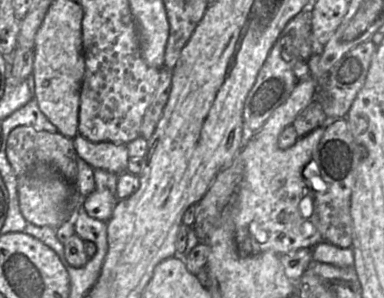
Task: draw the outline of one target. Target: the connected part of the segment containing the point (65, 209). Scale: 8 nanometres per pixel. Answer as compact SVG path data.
M23 175L20 178L17 178L17 190L18 190L18 198L19 198L19 206L21 213L25 220L31 224L34 224L35 226L48 226L55 229L58 229L63 223L65 223L69 218L74 218L74 225L75 225L75 218L76 218L76 211L81 205L83 205L84 198L80 195L80 193L70 184L65 182L61 178L38 178L33 175Z

